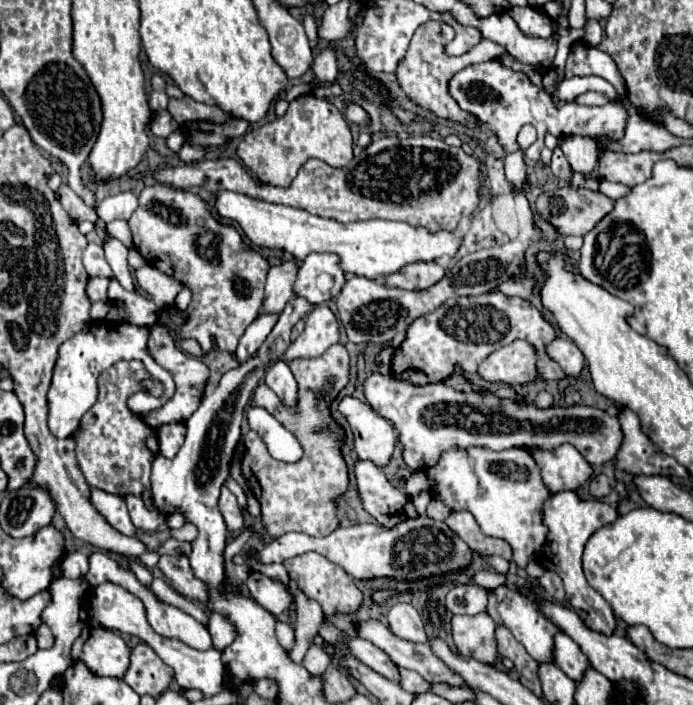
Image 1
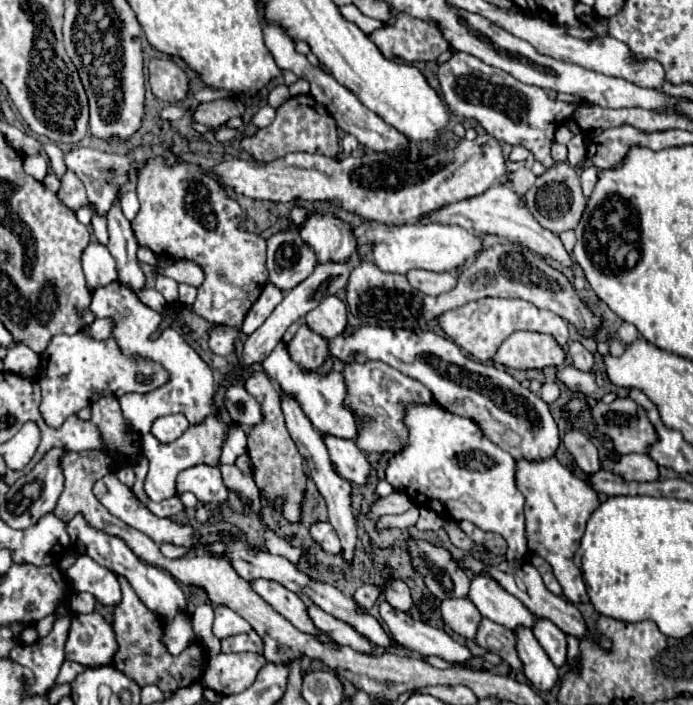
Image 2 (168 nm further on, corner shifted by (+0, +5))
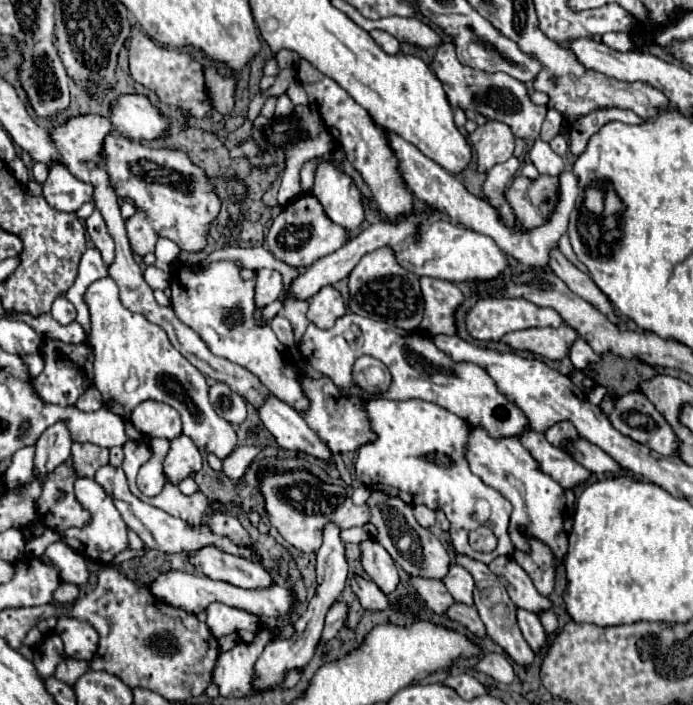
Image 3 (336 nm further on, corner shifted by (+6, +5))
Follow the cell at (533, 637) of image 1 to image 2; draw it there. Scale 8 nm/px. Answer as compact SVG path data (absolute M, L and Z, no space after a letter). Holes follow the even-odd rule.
M476 575L472 579L468 599L478 607L482 617L510 631L516 631L520 625L526 629L532 629L532 625L536 625L536 617L528 613L528 609L524 609L524 605L508 591L504 591L492 577Z

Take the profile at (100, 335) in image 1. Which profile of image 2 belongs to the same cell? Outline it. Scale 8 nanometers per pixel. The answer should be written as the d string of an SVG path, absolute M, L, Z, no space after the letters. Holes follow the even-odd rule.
M82 331L76 335L56 335L40 357L40 413L50 427L58 429L70 415L76 415L80 409L88 407L104 395L122 397L124 393L150 393L152 389L166 385L166 381L168 371L162 365L156 365L154 361L148 361L140 355L124 355L114 337L96 341ZM136 373L144 373L148 377L148 383L136 383Z

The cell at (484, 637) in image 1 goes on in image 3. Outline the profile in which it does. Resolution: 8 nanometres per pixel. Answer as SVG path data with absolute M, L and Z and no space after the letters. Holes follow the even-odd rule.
M410 577L410 583L420 593L420 597L428 603L428 607L438 615L446 613L446 609L454 603L442 581L430 581L426 577Z

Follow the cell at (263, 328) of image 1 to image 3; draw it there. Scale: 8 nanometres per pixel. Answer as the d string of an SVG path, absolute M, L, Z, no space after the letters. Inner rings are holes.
M260 269L256 281L256 307L262 309L282 293L282 275L274 269Z

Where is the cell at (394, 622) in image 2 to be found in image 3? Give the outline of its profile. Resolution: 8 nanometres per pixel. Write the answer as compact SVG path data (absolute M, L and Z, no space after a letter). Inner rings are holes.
M350 575L350 587L356 593L356 597L360 599L364 609L372 609L372 611L382 611L388 607L388 599L386 595L378 589L378 585L362 575Z

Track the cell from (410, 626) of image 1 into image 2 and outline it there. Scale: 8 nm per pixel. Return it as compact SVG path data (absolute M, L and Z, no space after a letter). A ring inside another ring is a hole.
M386 575L386 587L384 587L384 597L388 599L388 603L394 609L400 609L404 613L408 613L412 609L412 597L410 597L410 589L404 581L400 579L392 579L392 575Z

